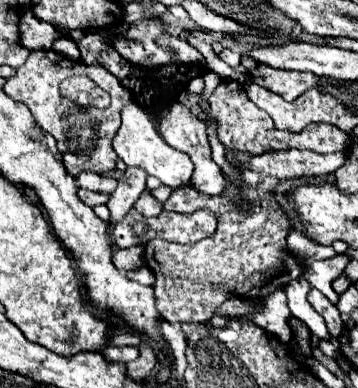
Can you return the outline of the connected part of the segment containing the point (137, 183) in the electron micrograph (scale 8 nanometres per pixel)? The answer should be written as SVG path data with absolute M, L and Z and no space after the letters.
M127 168L123 172L117 182L117 190L107 202L107 208L111 208L111 224L119 222L121 216L125 216L125 212L129 212L129 208L137 202L137 198L145 190L147 176L149 174L143 168Z

